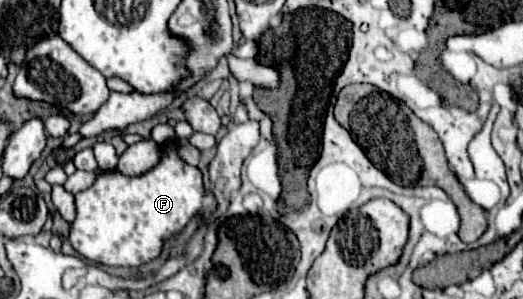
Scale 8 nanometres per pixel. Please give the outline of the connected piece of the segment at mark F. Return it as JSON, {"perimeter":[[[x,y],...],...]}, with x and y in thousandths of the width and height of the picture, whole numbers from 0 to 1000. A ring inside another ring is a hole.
{"perimeter":[[[331,475],[319,482],[312,535],[289,575],[258,595],[235,589],[231,575],[197,575],[174,629],[143,649],[143,676],[147,729],[136,756],[132,809],[159,863],[201,890],[266,890],[300,863],[315,796],[327,796],[346,776],[369,722],[384,716],[384,729],[396,736],[396,722],[411,702],[407,649],[388,635],[384,575],[342,528],[338,488]]]}

